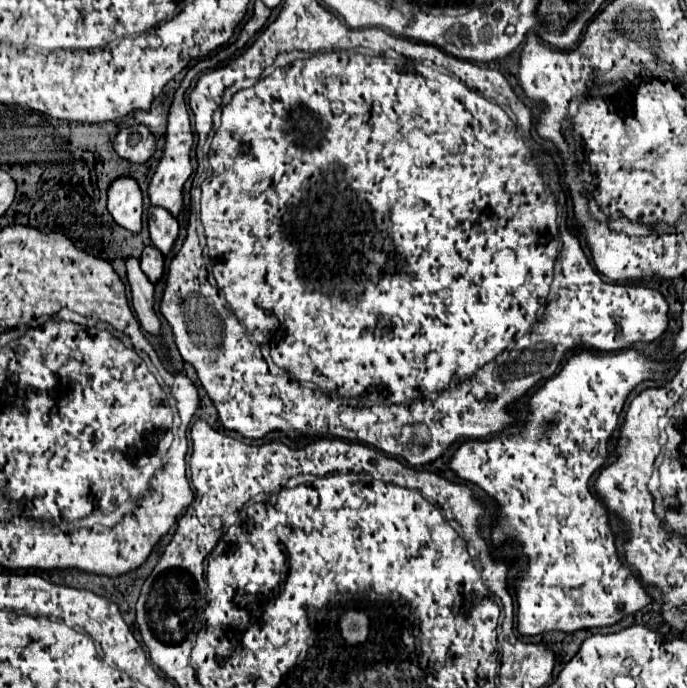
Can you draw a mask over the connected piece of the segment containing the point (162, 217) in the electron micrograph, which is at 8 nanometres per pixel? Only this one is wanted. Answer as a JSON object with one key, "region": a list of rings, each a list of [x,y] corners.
{"region":[[[162,206],[148,208],[148,228],[152,244],[156,244],[164,254],[170,252],[176,236],[178,236],[178,222],[174,216],[168,214]]]}

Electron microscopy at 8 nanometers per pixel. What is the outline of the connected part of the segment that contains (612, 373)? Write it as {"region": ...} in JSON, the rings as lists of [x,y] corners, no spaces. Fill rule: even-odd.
{"region":[[[582,350],[582,352],[576,352],[568,358],[568,362],[564,364],[564,368],[560,370],[558,376],[550,378],[544,382],[544,386],[530,398],[530,416],[528,416],[528,422],[526,422],[526,428],[522,430],[522,434],[518,436],[504,436],[504,438],[498,438],[500,444],[500,454],[498,456],[454,456],[452,462],[450,462],[450,468],[464,480],[468,482],[474,482],[478,484],[488,496],[492,496],[500,508],[502,508],[502,516],[500,516],[500,524],[498,524],[498,532],[502,538],[514,538],[514,540],[520,540],[522,542],[522,548],[524,548],[524,556],[528,560],[528,568],[516,576],[511,588],[518,594],[518,630],[520,634],[526,634],[526,636],[536,636],[540,632],[546,632],[546,630],[562,630],[562,632],[576,632],[580,628],[596,628],[596,626],[610,626],[614,622],[618,622],[620,618],[628,616],[628,614],[634,614],[638,612],[640,608],[646,606],[648,598],[646,598],[646,592],[642,588],[642,584],[634,578],[632,570],[628,566],[622,566],[622,560],[614,548],[614,532],[610,530],[610,524],[608,524],[608,510],[604,508],[604,504],[598,500],[596,494],[592,494],[592,488],[590,488],[590,476],[604,464],[606,456],[608,456],[608,440],[612,438],[616,426],[618,426],[618,416],[622,412],[622,404],[626,400],[626,396],[634,390],[636,384],[640,384],[642,380],[648,380],[648,378],[662,378],[666,372],[666,366],[664,364],[654,364],[650,362],[650,358],[646,356],[640,356],[638,352],[634,350],[628,350],[628,352],[618,352],[618,354],[592,354],[588,350]],[[522,442],[532,442],[532,452],[522,452]]]}

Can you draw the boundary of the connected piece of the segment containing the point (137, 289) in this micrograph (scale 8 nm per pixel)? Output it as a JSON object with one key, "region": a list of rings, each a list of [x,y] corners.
{"region":[[[134,256],[126,258],[126,276],[132,292],[132,304],[138,314],[138,320],[146,332],[158,334],[160,320],[154,312],[154,284],[140,270],[140,262]]]}

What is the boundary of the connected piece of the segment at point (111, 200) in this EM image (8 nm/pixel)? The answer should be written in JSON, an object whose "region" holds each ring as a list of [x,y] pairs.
{"region":[[[120,176],[108,188],[108,212],[114,222],[130,232],[142,228],[142,192],[132,176]]]}

